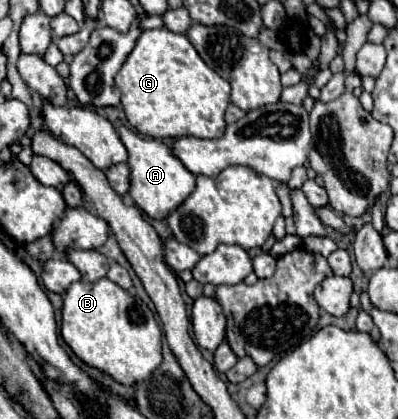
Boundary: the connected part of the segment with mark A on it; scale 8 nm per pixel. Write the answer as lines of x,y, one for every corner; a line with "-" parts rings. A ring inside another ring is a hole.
121,127
119,137
129,151
131,167
131,197
135,205
151,219
163,221
171,211
175,211
195,189
195,175
185,169
185,165
171,153
171,149
159,139
143,139
139,133

